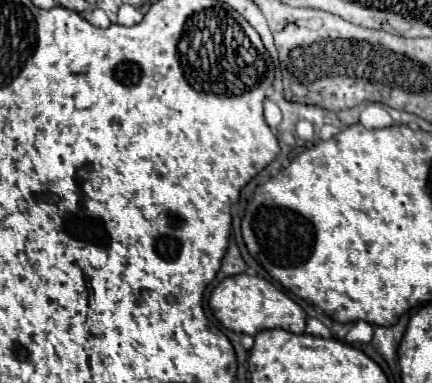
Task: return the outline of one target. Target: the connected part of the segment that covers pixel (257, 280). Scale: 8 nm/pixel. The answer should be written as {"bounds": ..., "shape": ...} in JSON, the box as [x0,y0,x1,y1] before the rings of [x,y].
{"bounds":[210,275,306,335],"shape":[[[234,275],[226,277],[210,295],[210,309],[214,317],[234,333],[256,335],[264,329],[286,329],[290,333],[304,333],[306,313],[304,309],[292,301],[284,291],[274,287],[260,275]]]}

